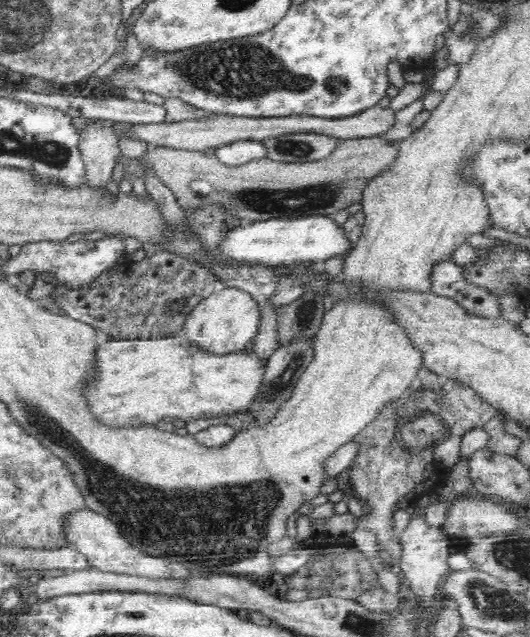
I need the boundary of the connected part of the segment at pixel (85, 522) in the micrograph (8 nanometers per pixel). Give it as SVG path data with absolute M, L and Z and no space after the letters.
M79 509L79 511L73 511L71 515L67 515L62 529L64 529L64 538L67 545L80 551L92 567L101 571L141 575L142 577L156 579L187 579L187 577L192 576L187 575L187 569L181 567L179 563L171 563L167 559L153 557L147 553L143 555L143 550L133 547L123 537L119 526L111 519L93 512L91 509Z

